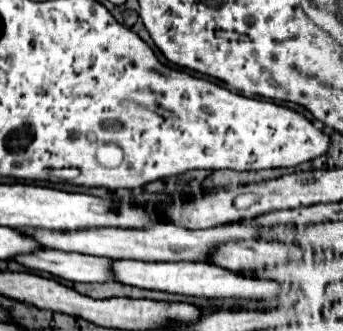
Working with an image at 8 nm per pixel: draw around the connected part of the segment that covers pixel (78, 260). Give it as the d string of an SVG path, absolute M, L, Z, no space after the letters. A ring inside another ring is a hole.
M39 250L35 254L17 256L17 262L31 270L45 270L53 276L71 282L105 282L113 280L109 276L109 264L113 260L103 256L83 256L73 252L57 252L57 250Z

